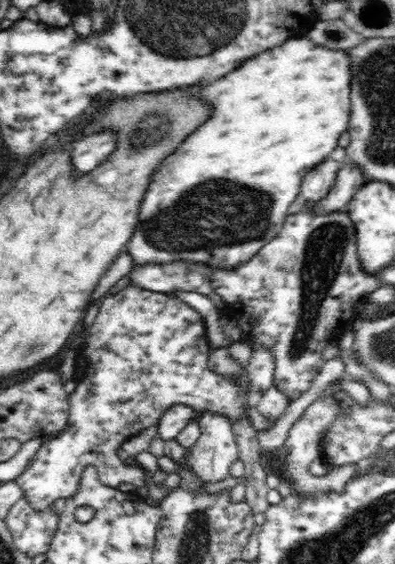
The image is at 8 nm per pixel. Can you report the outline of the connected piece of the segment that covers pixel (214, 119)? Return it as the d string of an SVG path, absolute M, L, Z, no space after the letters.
M305 34L291 37L275 48L265 50L256 57L245 61L227 76L219 78L217 82L199 88L199 98L209 102L213 106L211 118L199 126L153 174L153 180L145 192L145 200L141 202L139 208L139 224L133 234L133 238L127 244L127 252L133 258L133 266L141 264L164 264L165 262L175 262L175 260L185 260L194 263L203 263L210 268L220 268L221 270L233 270L239 264L249 262L259 250L268 242L275 239L283 229L285 220L288 217L287 208L295 202L299 196L300 184L304 176L315 166L329 159L329 155L337 148L337 140L341 132L347 130L349 122L349 88L351 88L351 67L347 50L329 50L324 46L315 46L314 42L307 38Z

